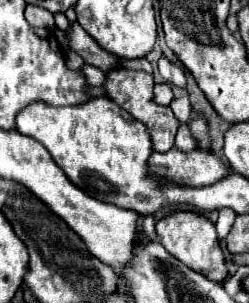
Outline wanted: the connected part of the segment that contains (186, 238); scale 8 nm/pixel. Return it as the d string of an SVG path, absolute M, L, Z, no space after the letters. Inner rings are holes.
M173 212L165 216L163 220L159 220L155 228L157 228L159 242L165 246L165 250L177 260L181 260L185 266L189 266L195 272L201 272L205 278L219 284L227 278L229 270L225 264L225 254L219 246L217 230L205 216L195 214L195 212Z

